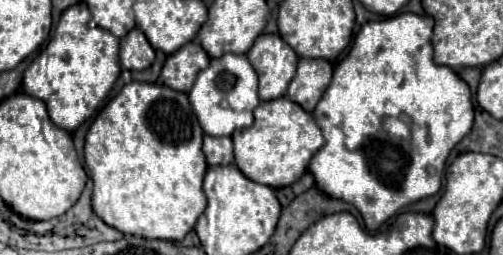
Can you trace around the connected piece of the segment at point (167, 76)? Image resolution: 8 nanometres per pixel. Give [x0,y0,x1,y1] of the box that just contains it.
[160,40,210,92]

